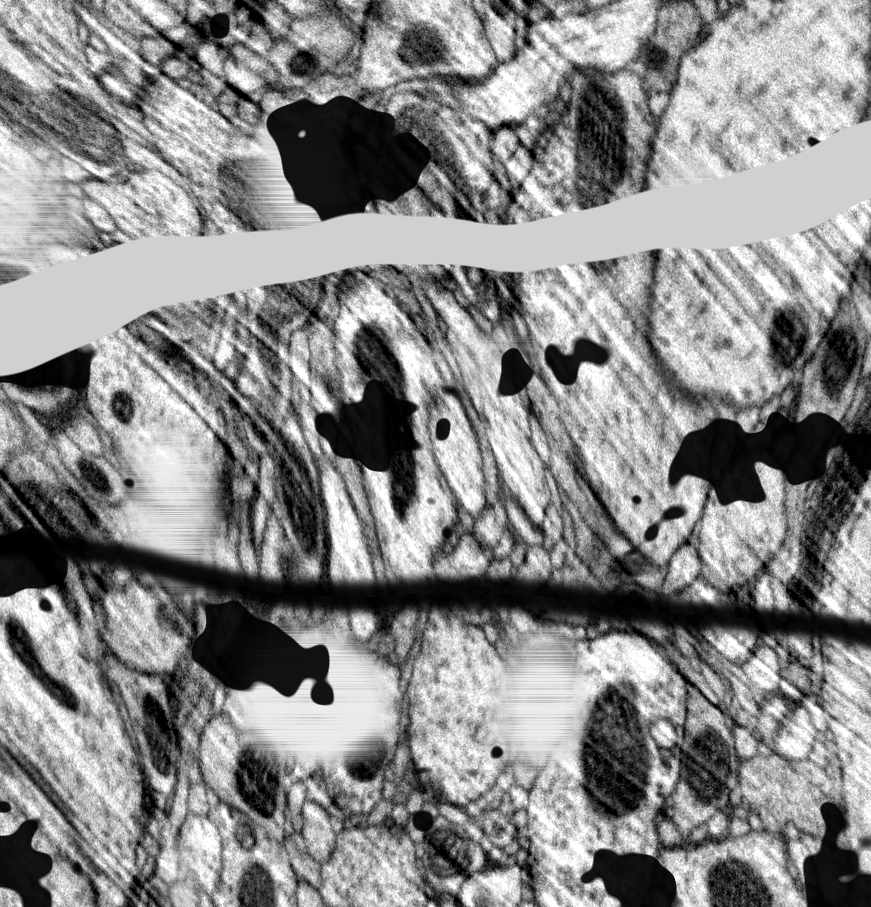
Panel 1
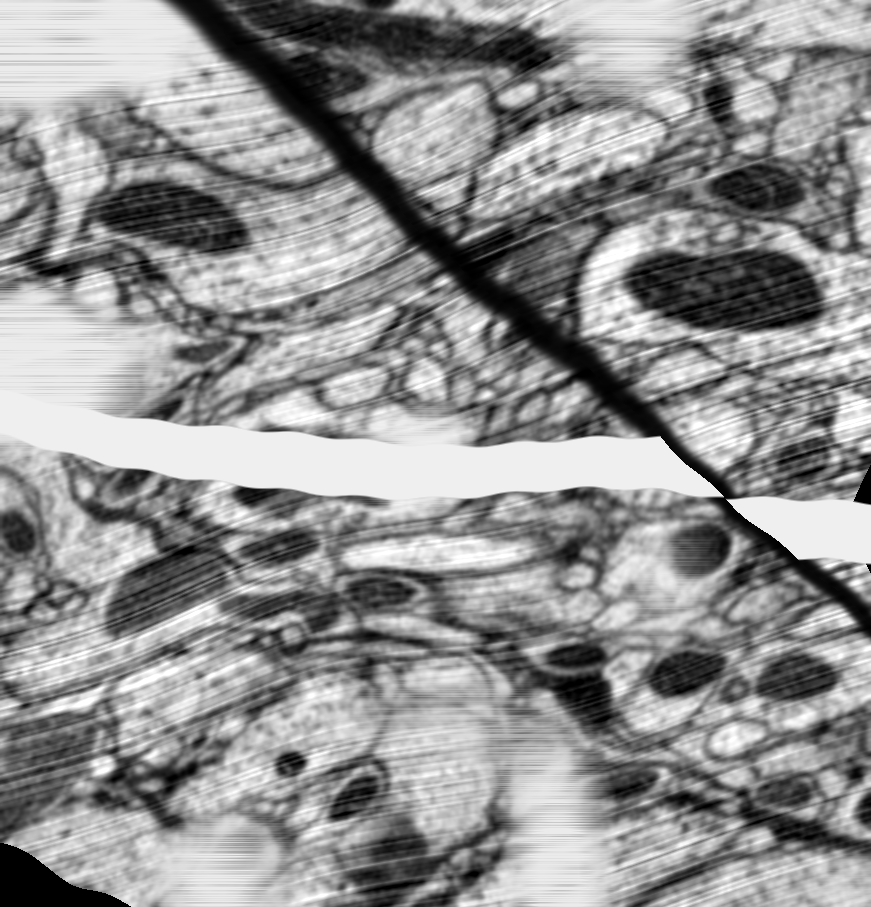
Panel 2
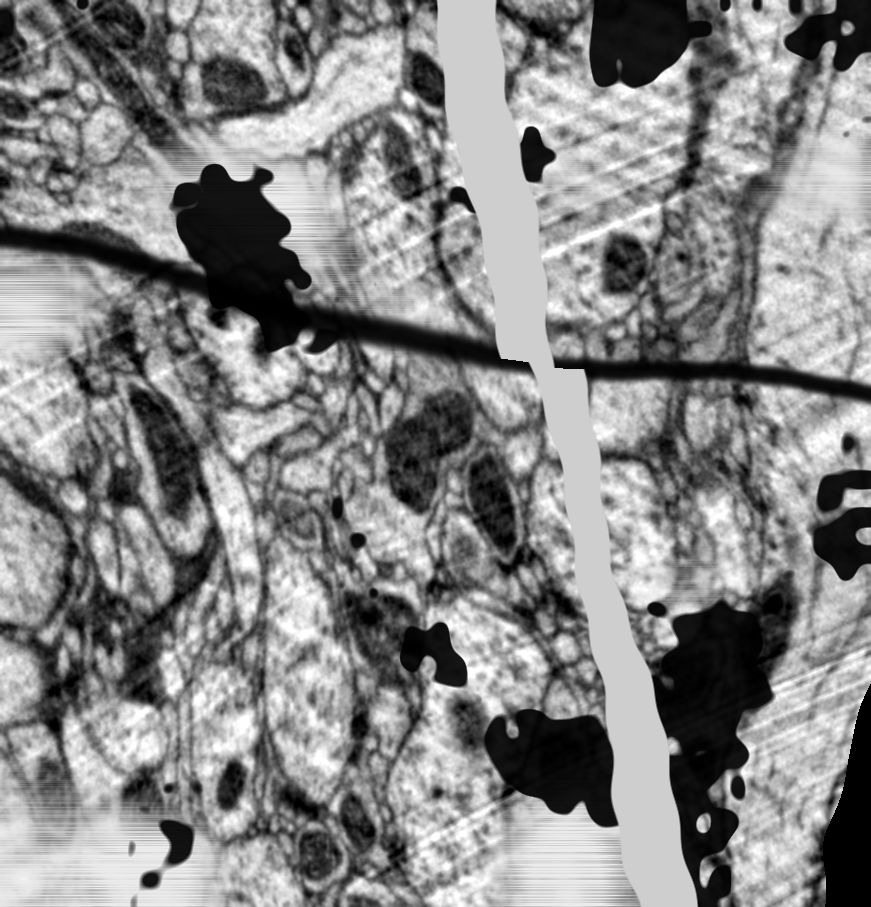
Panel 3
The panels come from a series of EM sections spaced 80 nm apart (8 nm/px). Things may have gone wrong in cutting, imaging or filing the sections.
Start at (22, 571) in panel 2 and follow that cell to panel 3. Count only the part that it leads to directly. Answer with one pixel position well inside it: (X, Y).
(65, 133)

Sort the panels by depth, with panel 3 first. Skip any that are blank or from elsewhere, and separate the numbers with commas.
3, 1, 2

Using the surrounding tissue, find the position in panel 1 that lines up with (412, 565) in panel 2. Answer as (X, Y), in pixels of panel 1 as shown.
(334, 545)

